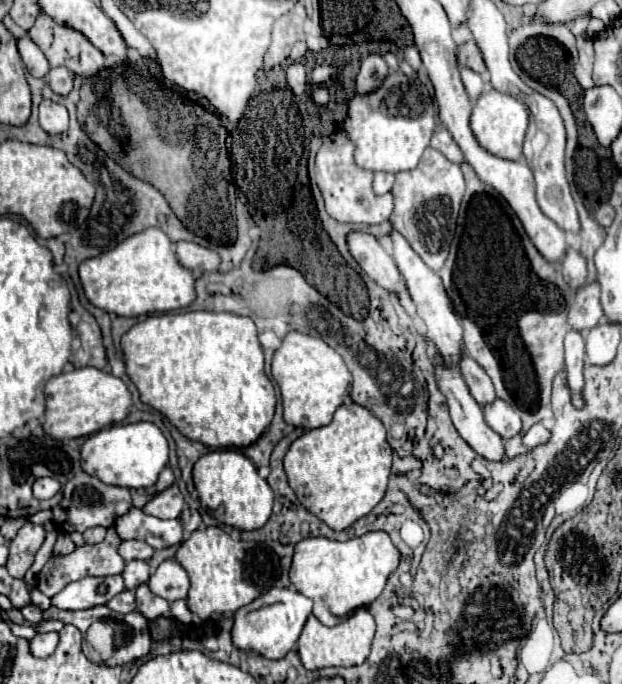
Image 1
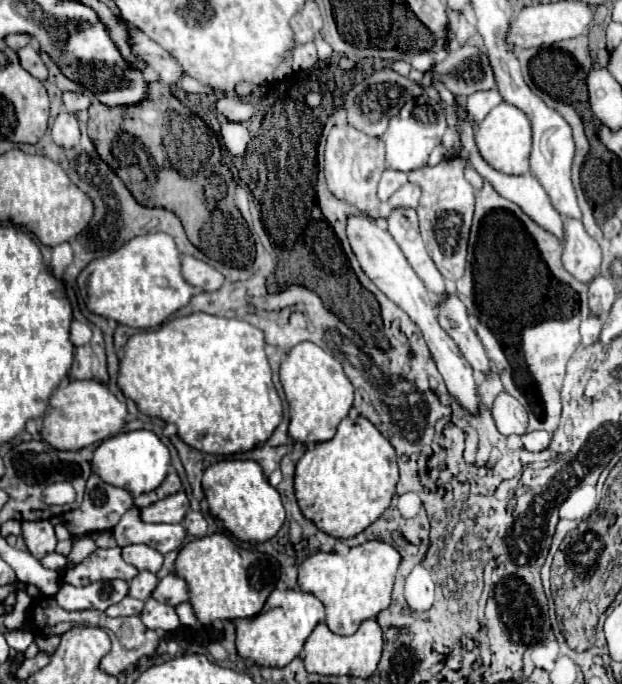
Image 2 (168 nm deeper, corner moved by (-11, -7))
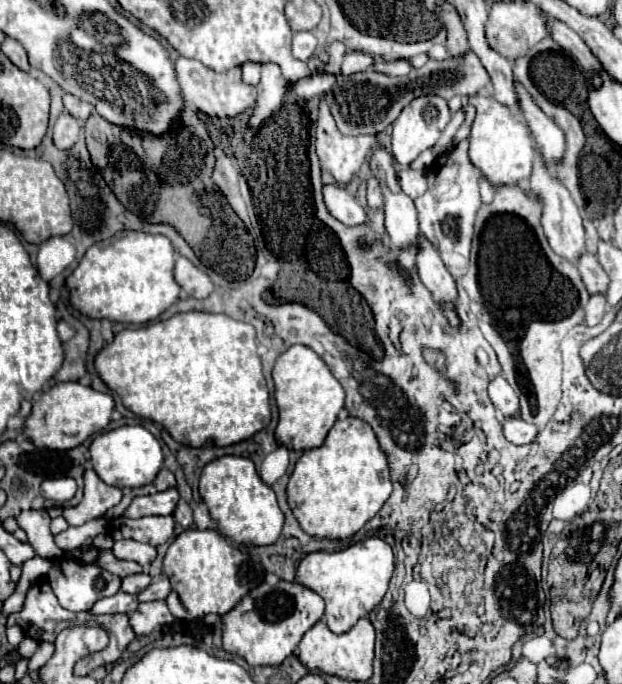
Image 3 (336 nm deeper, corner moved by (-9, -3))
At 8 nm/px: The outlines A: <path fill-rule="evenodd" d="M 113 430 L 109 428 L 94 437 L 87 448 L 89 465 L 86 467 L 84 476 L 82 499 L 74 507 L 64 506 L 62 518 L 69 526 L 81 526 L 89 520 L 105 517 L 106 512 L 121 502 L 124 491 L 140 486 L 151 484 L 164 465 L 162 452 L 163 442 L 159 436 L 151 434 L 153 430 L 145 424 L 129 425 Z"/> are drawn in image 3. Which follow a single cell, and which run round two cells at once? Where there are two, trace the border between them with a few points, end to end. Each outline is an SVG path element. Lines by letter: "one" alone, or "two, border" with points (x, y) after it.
A: two, border (88, 465), (106, 483), (124, 490)

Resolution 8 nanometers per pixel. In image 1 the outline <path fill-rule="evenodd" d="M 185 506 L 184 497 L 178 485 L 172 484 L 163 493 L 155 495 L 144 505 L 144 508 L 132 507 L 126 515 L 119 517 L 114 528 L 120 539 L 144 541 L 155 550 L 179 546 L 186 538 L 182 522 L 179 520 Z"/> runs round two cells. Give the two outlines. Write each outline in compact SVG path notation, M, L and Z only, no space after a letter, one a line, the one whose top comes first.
M172 484L163 493L155 495L144 505L142 511L152 517L158 517L158 519L179 519L185 506L184 497L178 489L178 485Z
M137 507L119 517L114 528L120 539L144 541L155 550L179 546L186 538L179 519L158 519Z

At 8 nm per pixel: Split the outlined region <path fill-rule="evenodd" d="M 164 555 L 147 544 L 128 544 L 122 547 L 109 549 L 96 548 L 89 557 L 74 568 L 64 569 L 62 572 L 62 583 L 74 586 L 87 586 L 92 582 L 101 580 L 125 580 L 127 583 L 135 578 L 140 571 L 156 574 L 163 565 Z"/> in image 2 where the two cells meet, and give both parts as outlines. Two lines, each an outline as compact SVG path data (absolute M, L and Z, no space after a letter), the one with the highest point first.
M128 544L121 547L121 556L137 570L156 574L163 565L164 555L147 544Z
M121 547L96 548L89 557L74 568L64 569L62 583L87 586L101 580L125 580L127 583L139 574L132 564L127 564L121 556Z

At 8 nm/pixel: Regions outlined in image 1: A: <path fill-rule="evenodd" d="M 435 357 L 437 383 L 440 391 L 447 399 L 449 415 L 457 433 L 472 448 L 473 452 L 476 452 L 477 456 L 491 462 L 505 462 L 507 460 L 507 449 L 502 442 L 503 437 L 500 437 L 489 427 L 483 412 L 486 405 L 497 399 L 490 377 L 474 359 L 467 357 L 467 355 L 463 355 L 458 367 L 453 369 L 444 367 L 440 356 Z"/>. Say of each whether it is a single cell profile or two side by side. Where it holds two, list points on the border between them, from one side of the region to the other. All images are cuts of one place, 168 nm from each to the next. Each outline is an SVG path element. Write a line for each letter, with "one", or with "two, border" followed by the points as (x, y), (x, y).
A: two, border (458, 367), (468, 392), (482, 408)

